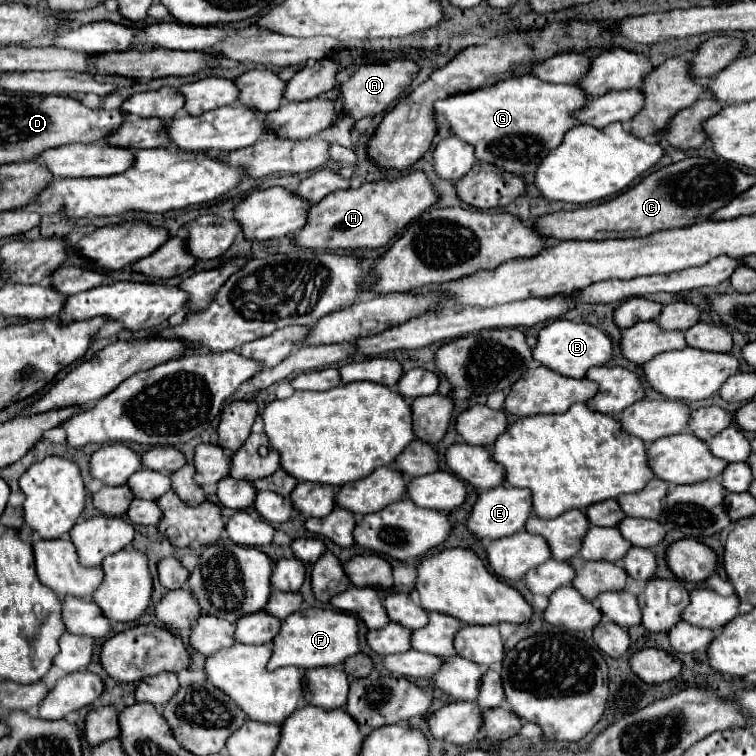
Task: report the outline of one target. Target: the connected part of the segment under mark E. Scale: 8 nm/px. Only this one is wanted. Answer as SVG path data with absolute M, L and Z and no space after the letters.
M497 486L493 490L479 494L479 498L473 506L473 512L467 520L467 528L483 540L497 540L497 538L511 536L511 534L523 530L529 516L533 516L533 498L527 488Z

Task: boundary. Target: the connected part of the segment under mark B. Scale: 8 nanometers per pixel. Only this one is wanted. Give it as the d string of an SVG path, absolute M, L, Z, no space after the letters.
M553 320L539 332L539 342L533 350L533 358L551 370L569 376L569 378L585 378L587 370L593 366L603 366L613 356L613 342L609 334L601 328L591 326L587 322L571 322L571 320Z

